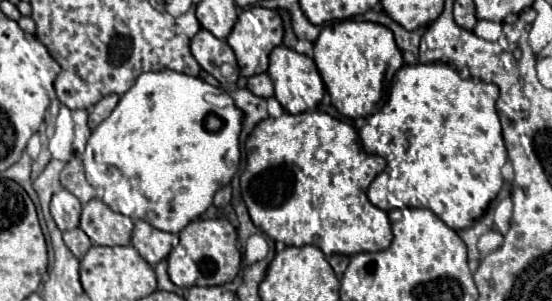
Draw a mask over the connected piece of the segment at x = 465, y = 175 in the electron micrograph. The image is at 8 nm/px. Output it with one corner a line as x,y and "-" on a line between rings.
416,64
400,68
392,80
388,102
382,110
368,116
358,132
362,148
386,160
384,172
380,172
368,188
370,202
386,212
394,208
432,210
452,230
472,226
486,212
488,204
504,184
500,170
506,162
506,148
496,114
496,100
498,86
464,80
448,64

